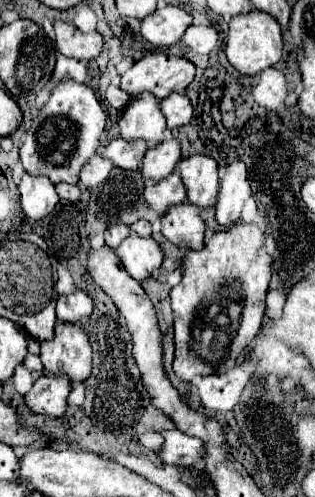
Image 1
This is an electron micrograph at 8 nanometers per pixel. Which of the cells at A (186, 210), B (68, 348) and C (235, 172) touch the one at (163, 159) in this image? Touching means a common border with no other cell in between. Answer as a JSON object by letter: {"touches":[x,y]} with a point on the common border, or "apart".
{"A":"apart","B":"apart","C":"apart"}

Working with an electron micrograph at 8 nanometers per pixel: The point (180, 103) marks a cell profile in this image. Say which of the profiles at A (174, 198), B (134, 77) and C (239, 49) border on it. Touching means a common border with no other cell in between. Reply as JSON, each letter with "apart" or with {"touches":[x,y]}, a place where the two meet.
{"A":"apart","B":{"touches":[172,92]},"C":"apart"}

